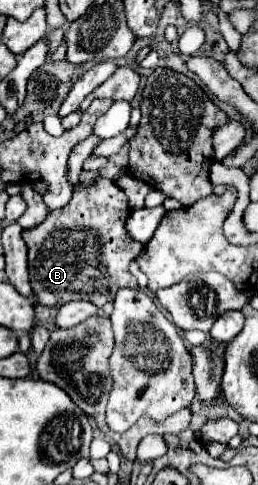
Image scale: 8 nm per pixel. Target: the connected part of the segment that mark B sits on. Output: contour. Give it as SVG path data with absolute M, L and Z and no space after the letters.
M98 177L94 185L76 185L70 203L22 233L28 247L30 281L34 297L42 307L62 307L68 301L90 301L102 307L114 301L118 289L136 289L136 277L128 271L130 261L144 249L142 243L134 241L126 233L126 219L130 207L124 191L110 179Z

